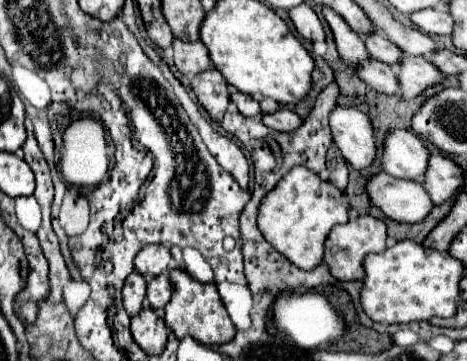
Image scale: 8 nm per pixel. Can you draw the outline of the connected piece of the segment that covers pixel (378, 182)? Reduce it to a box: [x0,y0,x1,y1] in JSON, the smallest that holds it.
[366,172,434,222]

